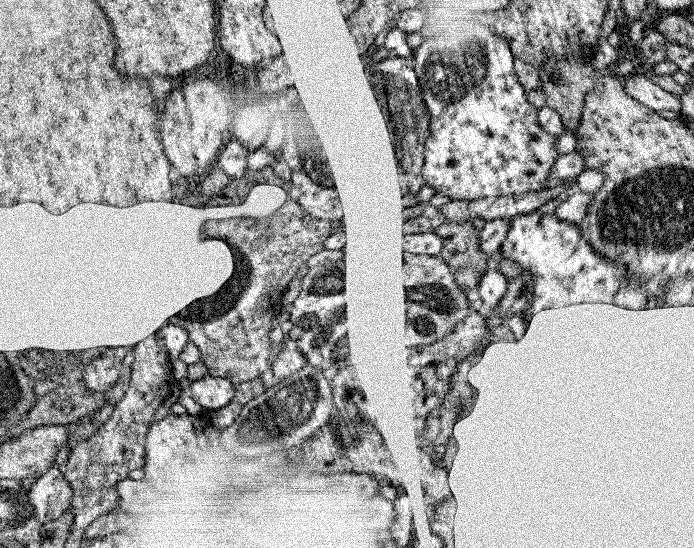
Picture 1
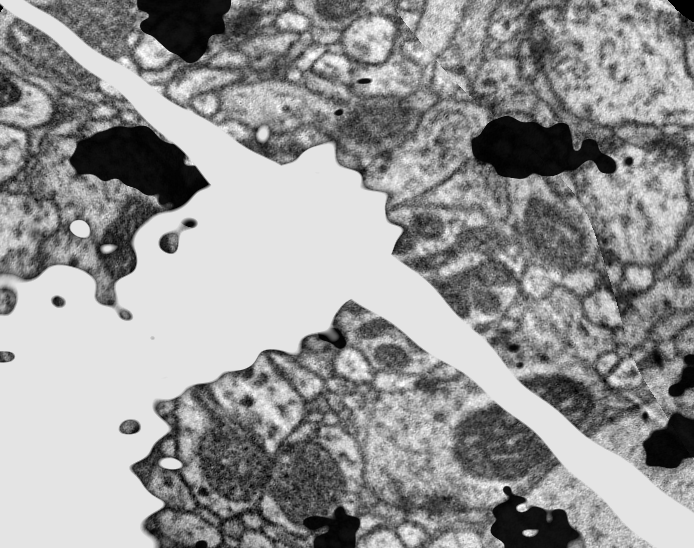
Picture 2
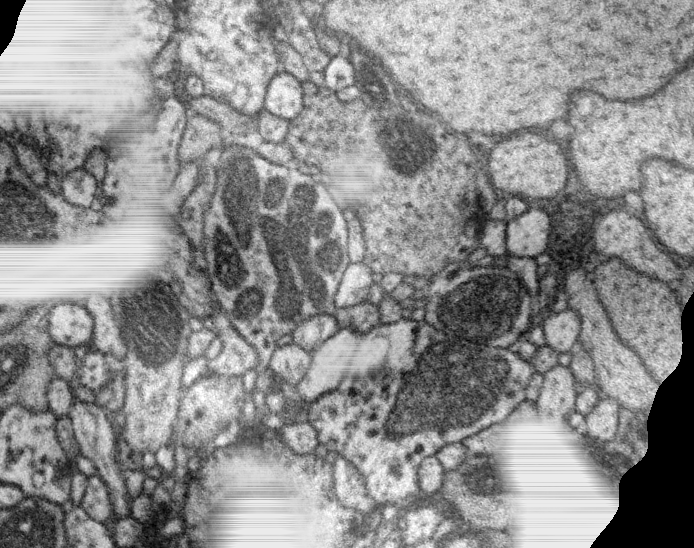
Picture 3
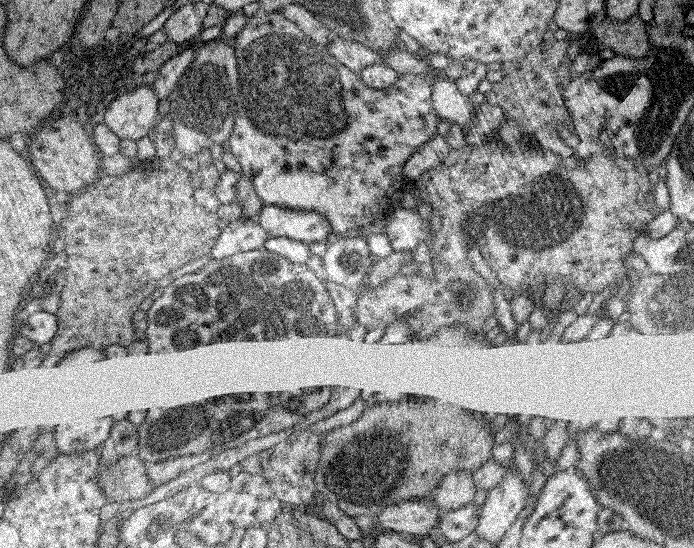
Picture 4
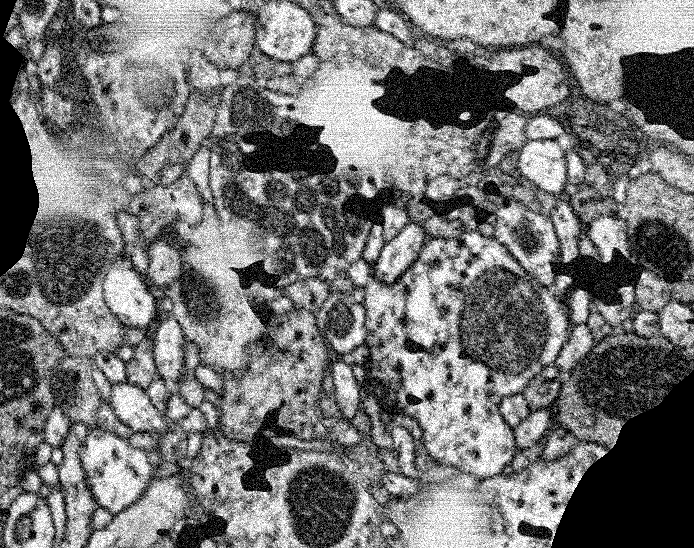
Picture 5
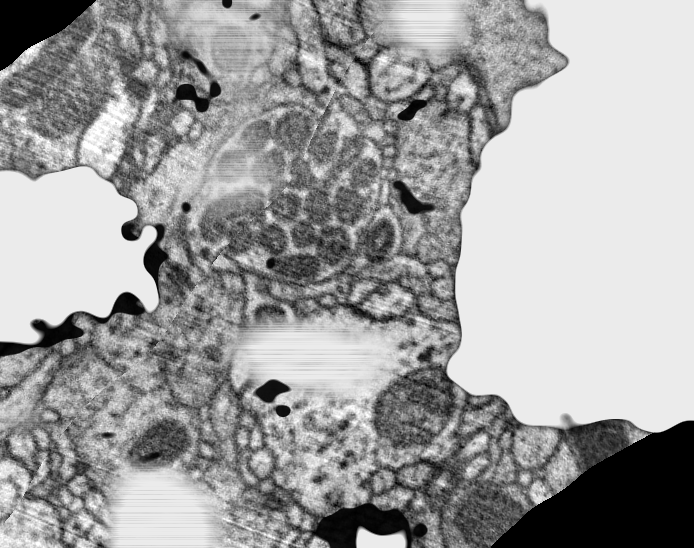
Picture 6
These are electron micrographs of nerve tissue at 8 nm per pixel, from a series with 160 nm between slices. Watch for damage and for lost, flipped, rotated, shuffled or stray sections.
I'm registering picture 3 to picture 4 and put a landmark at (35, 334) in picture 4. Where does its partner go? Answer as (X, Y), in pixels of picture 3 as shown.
(336, 66)

